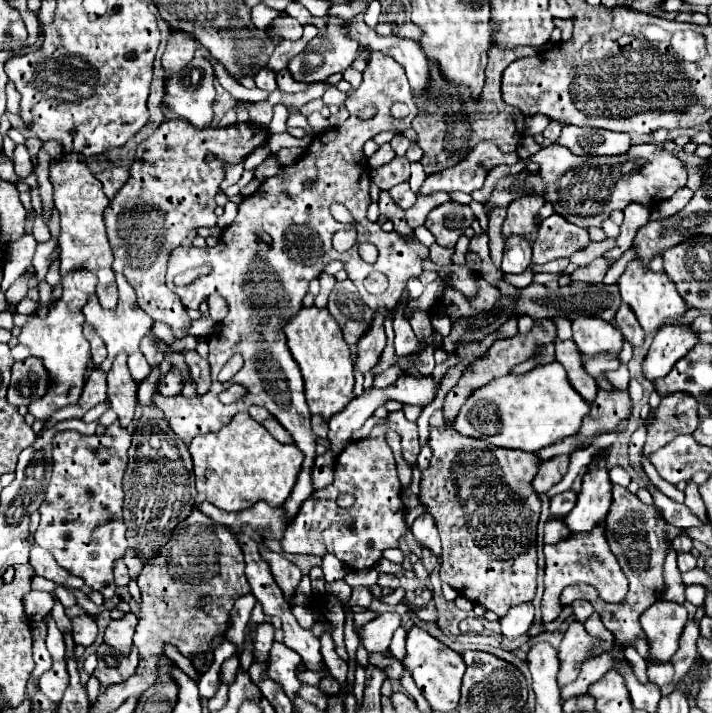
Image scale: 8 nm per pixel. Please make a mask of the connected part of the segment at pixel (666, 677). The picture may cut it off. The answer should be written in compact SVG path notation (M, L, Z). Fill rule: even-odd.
M670 663L650 665L650 667L648 667L648 679L660 687L670 683L672 677L674 677L674 669L672 669Z

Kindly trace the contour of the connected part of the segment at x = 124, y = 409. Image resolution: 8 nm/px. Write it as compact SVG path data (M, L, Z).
M118 353L112 361L112 369L106 375L108 381L108 401L112 409L118 413L120 425L128 427L134 415L134 405L136 405L136 381L132 379L128 365L126 365L126 355Z

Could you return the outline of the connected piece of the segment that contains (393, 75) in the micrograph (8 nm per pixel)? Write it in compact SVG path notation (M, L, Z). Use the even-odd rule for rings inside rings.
M370 55L370 65L364 71L362 85L350 93L346 99L346 109L350 111L350 117L344 121L340 127L332 127L324 133L318 133L310 147L304 151L304 155L296 161L296 165L282 167L276 177L266 179L258 191L250 197L246 197L242 203L254 203L254 219L258 215L258 221L254 219L244 219L244 215L238 215L230 227L222 231L222 237L218 239L216 247L204 247L198 249L194 245L180 245L172 251L170 261L168 261L168 273L182 273L186 267L196 267L210 263L212 273L200 277L188 287L172 287L176 295L182 299L182 303L190 309L198 309L198 305L210 295L210 293L220 293L228 305L230 311L222 323L216 325L216 331L208 339L208 361L212 367L212 387L206 395L198 397L198 401L180 401L180 397L164 397L164 395L154 395L154 407L162 409L164 419L172 427L172 431L184 441L190 443L196 435L204 433L214 433L220 431L224 425L232 421L232 417L240 411L248 411L250 405L258 405L270 411L280 425L292 435L296 447L304 455L302 469L298 473L296 485L288 497L288 501L282 505L286 511L286 523L294 519L294 515L300 511L300 505L308 495L314 493L312 487L312 467L316 459L316 435L310 425L310 411L308 405L304 403L304 381L300 379L300 367L296 367L296 361L292 355L288 355L288 347L284 347L284 337L280 335L280 323L296 311L296 307L302 307L302 297L308 291L308 283L322 273L322 269L330 261L342 261L344 267L350 271L350 281L356 283L364 303L372 307L374 311L378 309L394 309L402 289L406 287L406 281L410 277L418 277L422 273L422 259L428 257L428 247L424 247L418 239L402 239L398 233L384 233L380 225L370 223L366 217L370 201L370 183L376 183L380 191L388 191L392 185L404 183L410 179L410 161L406 157L396 157L390 163L370 169L368 157L364 155L362 147L368 139L383 131L406 131L411 128L412 119L416 117L416 105L412 101L412 91L406 79L404 69L388 55ZM394 101L402 101L408 107L412 107L410 115L404 119L394 119L390 115L390 107ZM364 105L374 105L378 107L378 115L374 119L362 121L358 117L360 109ZM312 181L312 189L308 189L304 183ZM290 203L300 203L300 215L296 213L296 205ZM332 203L342 203L354 217L356 225L356 245L346 251L346 253L336 253L332 247L332 235L340 229L346 229L346 225L338 223L332 219L330 205ZM256 229L268 231L268 235L274 239L274 245L268 247L266 243L256 243L258 235L254 233ZM362 243L372 243L378 249L378 261L374 265L368 265L362 261L358 255L358 245ZM372 271L382 271L390 287L384 295L376 297L370 295L362 281L372 273ZM240 353L244 357L244 367L234 375L234 379L220 383L216 381L218 371L226 365L226 361L234 355ZM266 365L276 365L280 371L276 375L268 371ZM230 385L242 385L250 389L246 393L246 401L236 401L230 405L218 403L218 393L228 389Z

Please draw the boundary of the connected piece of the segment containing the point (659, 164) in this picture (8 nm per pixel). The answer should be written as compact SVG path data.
M554 143L542 147L530 159L540 165L538 173L546 183L544 201L554 205L554 213L562 215L568 223L580 225L582 229L600 227L614 209L624 209L630 203L656 207L660 201L670 199L680 187L686 187L688 179L684 163L656 143L632 145L624 155L616 157L588 159Z

